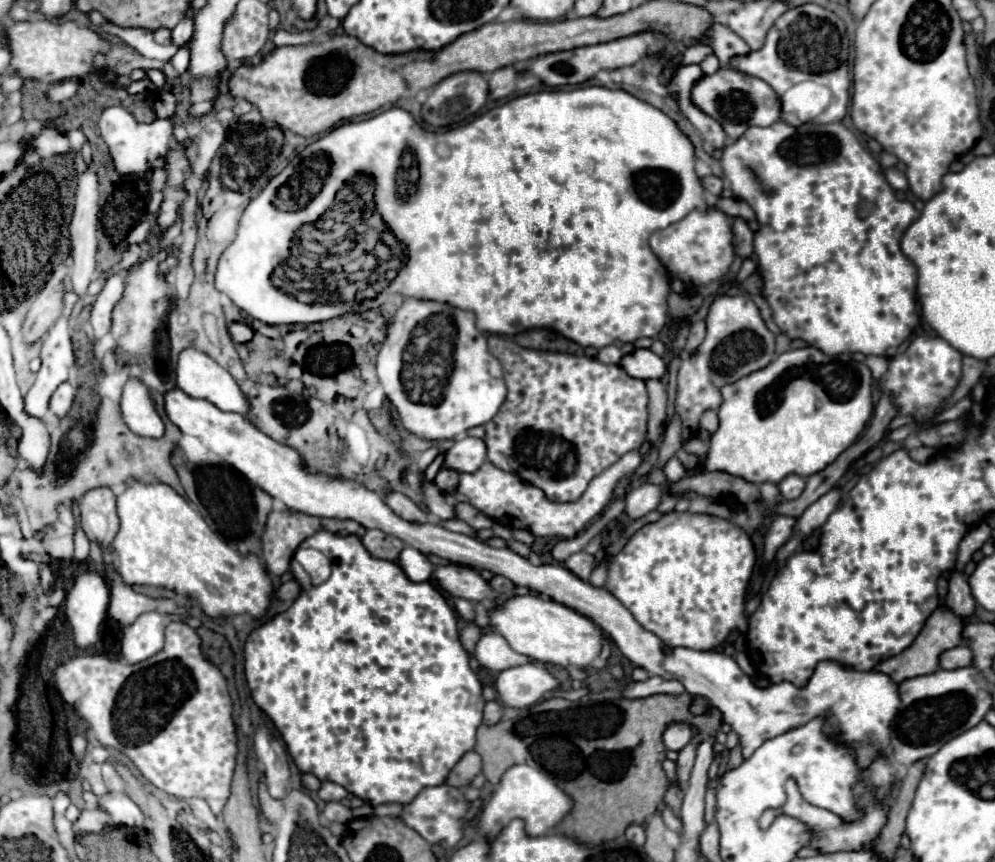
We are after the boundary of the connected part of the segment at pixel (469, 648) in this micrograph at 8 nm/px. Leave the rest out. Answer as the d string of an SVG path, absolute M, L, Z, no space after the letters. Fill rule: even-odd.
M468 624L468 626L464 626L462 632L460 632L460 642L462 642L462 646L464 646L464 650L466 650L468 654L474 652L474 646L476 646L478 638L480 638L480 628L478 628L476 624Z

